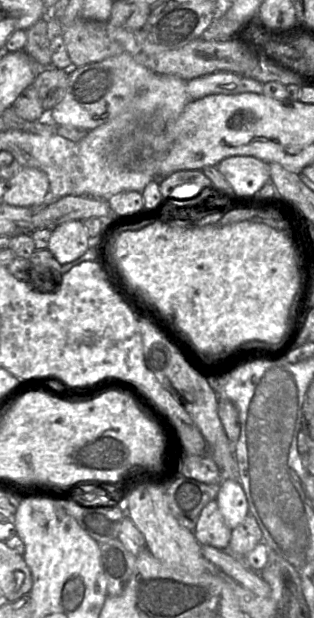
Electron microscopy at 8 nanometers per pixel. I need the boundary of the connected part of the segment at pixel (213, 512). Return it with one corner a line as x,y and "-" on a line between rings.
216,499
203,508
193,533
200,545
228,549
232,530
225,524

